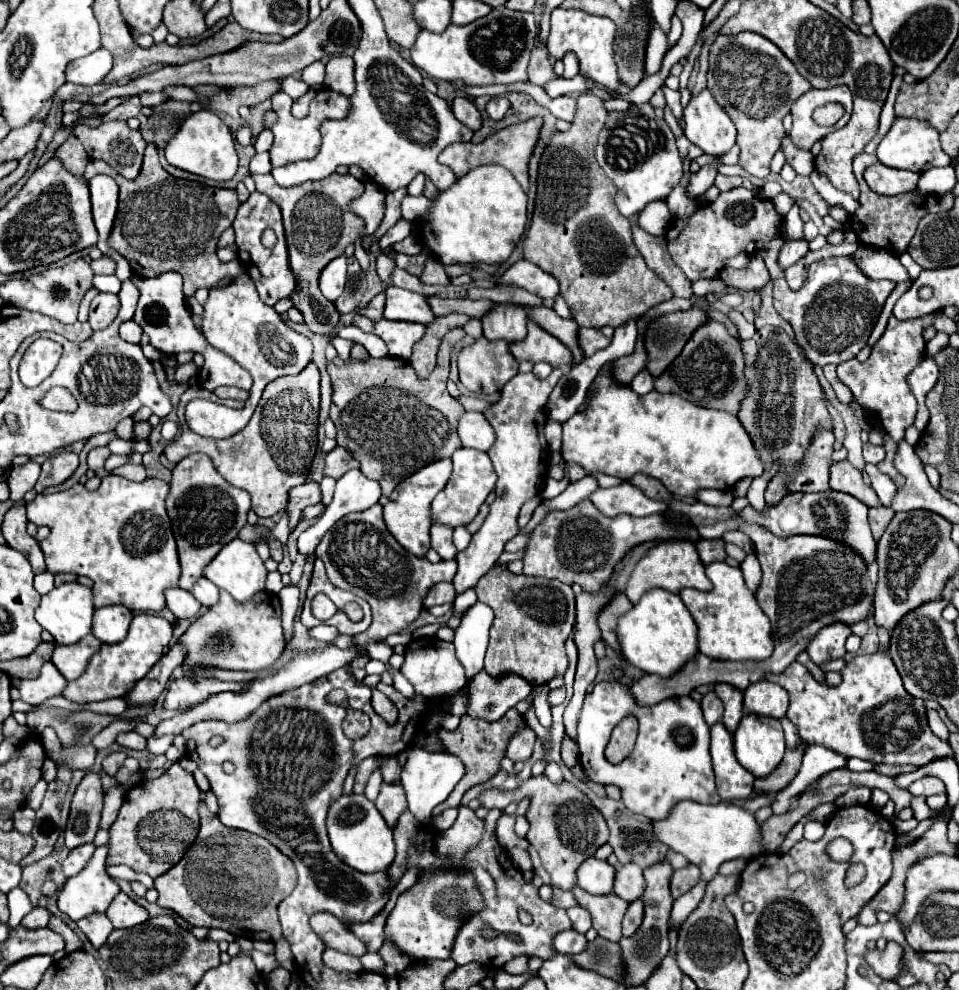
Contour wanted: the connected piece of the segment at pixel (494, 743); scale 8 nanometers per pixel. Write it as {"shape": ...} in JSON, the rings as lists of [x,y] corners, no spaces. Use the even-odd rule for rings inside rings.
{"shape":[[[509,709],[499,721],[493,721],[493,723],[483,721],[483,719],[471,719],[469,715],[463,715],[463,717],[461,717],[461,723],[459,723],[459,727],[457,727],[455,731],[445,731],[445,729],[441,729],[441,741],[443,741],[445,751],[451,753],[451,755],[457,755],[457,757],[465,763],[467,773],[465,773],[465,777],[457,783],[455,791],[453,791],[439,807],[435,807],[433,815],[439,815],[439,813],[443,813],[443,811],[449,809],[449,807],[459,807],[459,801],[461,801],[463,793],[465,793],[469,787],[473,787],[473,785],[477,785],[477,783],[481,783],[481,781],[491,779],[491,777],[499,771],[499,761],[505,757],[505,745],[507,745],[507,741],[509,741],[509,735],[511,735],[513,731],[517,731],[517,727],[521,725],[519,721],[521,721],[519,713],[517,713],[515,709]]]}

